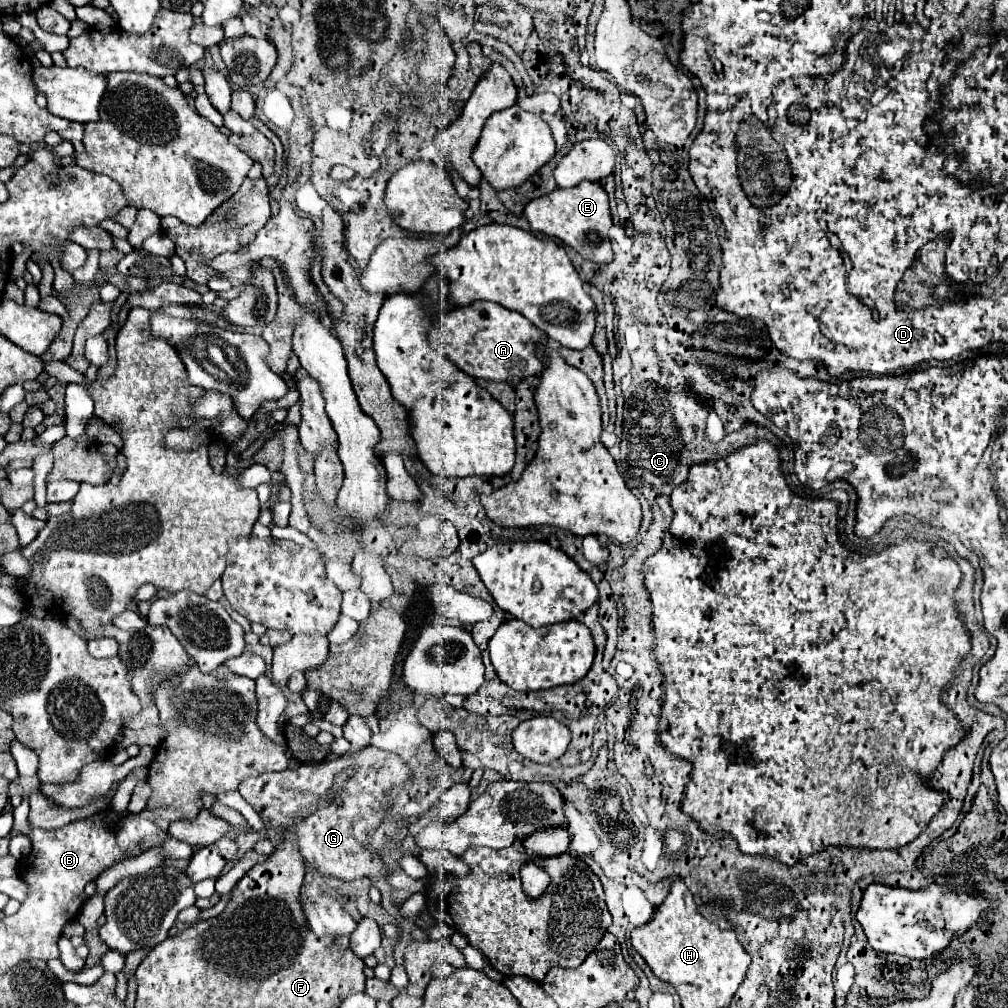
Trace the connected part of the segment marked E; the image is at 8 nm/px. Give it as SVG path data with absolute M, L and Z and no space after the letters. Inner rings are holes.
M582 181L578 187L570 189L554 189L550 195L542 195L532 199L524 207L524 217L530 221L532 231L540 231L548 237L556 237L562 243L574 247L584 259L594 263L610 263L612 247L608 239L608 231L612 227L612 215L608 207L608 195L602 183Z

